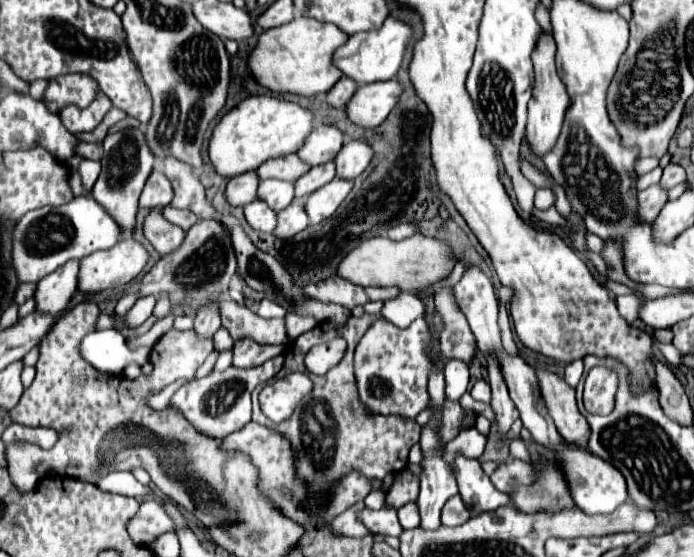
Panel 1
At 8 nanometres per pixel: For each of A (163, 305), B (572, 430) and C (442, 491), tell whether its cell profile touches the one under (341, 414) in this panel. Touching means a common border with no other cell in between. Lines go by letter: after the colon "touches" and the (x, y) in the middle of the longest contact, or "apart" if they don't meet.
A: apart
B: apart
C: touches (420, 434)

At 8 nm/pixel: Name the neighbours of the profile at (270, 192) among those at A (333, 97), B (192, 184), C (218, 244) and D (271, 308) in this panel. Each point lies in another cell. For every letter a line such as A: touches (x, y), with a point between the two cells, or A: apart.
A: apart
B: apart
C: apart
D: apart

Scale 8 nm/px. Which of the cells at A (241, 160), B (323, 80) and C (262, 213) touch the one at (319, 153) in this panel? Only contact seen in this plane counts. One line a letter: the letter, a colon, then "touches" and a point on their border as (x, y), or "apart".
A: touches (303, 141)
B: apart
C: apart

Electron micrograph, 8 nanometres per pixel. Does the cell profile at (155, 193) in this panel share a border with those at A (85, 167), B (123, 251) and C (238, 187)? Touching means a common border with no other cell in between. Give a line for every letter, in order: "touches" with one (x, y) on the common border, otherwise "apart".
A: apart
B: apart
C: apart

